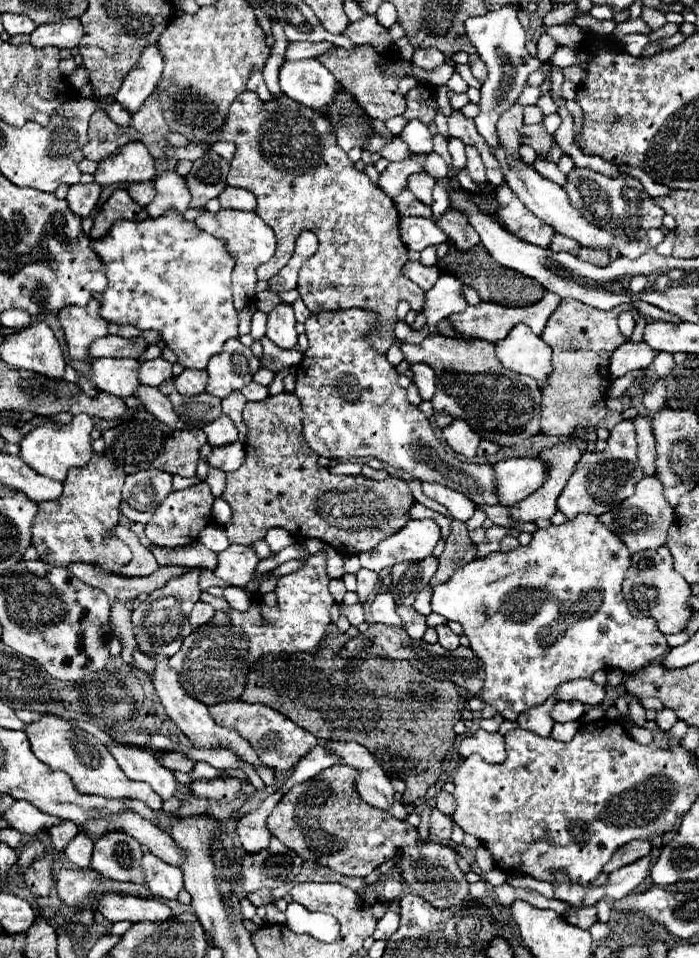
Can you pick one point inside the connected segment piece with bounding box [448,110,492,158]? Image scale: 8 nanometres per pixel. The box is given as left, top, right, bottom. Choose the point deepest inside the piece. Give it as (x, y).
(458, 125)

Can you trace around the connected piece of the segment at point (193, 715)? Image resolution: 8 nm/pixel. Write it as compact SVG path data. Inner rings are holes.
M154 656L154 658L156 658L156 672L152 674L152 682L154 682L154 686L156 686L158 698L160 698L162 706L164 706L164 710L166 710L166 714L174 720L174 724L176 724L190 740L194 740L198 748L218 748L218 746L220 746L220 748L232 748L232 752L234 752L240 760L244 760L244 762L248 762L248 764L252 764L252 766L258 766L260 760L258 760L256 752L252 750L252 746L250 746L246 740L242 740L234 730L228 730L228 728L218 726L218 724L210 718L210 714L208 714L208 706L202 704L202 702L198 702L198 700L194 700L192 696L188 696L188 694L184 692L184 688L180 686L180 680L178 680L178 674L168 666L168 658L166 658L166 656Z

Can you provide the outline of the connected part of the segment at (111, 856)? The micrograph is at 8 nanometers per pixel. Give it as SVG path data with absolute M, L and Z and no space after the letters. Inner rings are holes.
M122 832L102 834L94 844L92 868L118 882L144 882L140 860L144 852L134 838Z

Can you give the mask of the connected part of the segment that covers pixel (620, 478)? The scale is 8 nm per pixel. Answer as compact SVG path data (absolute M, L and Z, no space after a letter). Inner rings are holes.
M634 418L622 420L614 426L608 438L608 446L602 452L586 452L580 462L576 464L574 474L568 478L560 498L558 498L558 510L566 514L566 518L576 518L578 514L594 514L600 516L618 502L626 500L634 494L636 484L644 478L642 468L638 466L636 458L636 438L634 438Z

